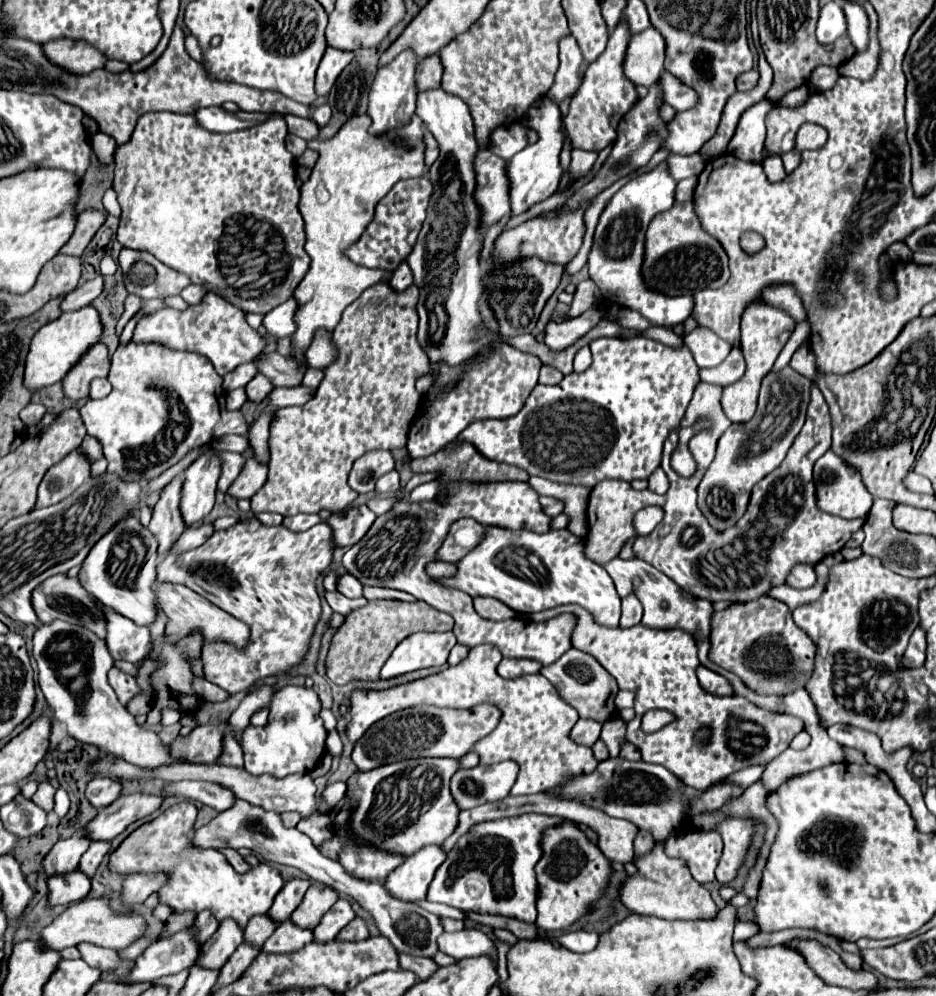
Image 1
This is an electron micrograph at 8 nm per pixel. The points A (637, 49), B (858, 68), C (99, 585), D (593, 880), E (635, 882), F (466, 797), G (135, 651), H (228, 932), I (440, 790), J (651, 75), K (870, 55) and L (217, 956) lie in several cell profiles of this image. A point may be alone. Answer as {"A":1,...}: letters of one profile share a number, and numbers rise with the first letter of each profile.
{"A":1,"B":2,"C":3,"D":4,"E":5,"F":6,"G":7,"H":8,"I":9,"J":1,"K":2,"L":8}

